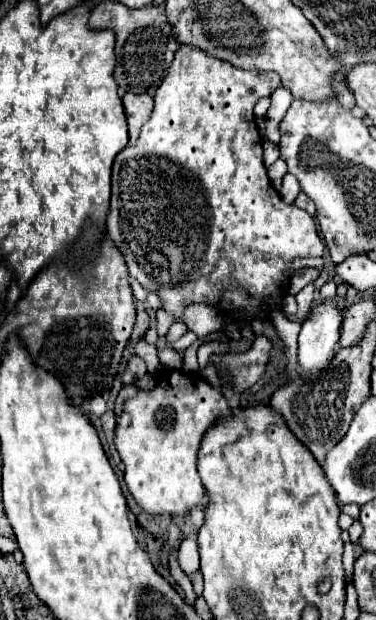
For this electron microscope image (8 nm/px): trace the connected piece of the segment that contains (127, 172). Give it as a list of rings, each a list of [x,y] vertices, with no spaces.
[[[179,47],[175,53],[171,71],[167,73],[167,77],[163,79],[163,83],[159,85],[159,89],[155,93],[155,109],[151,113],[151,119],[143,125],[137,143],[125,147],[115,157],[113,193],[111,193],[111,207],[109,207],[109,215],[107,215],[107,235],[115,243],[115,247],[123,249],[123,255],[127,255],[123,259],[127,263],[129,275],[135,277],[147,291],[155,291],[161,299],[161,309],[175,317],[173,325],[169,327],[169,333],[165,335],[167,343],[175,343],[179,337],[183,337],[189,331],[187,325],[183,323],[181,315],[183,315],[185,307],[189,307],[193,303],[205,303],[215,309],[229,309],[229,311],[231,309],[243,309],[243,311],[253,309],[257,319],[265,319],[265,309],[271,301],[271,295],[275,291],[285,293],[285,285],[287,285],[285,271],[289,269],[289,265],[303,257],[323,256],[325,245],[317,235],[313,217],[295,205],[283,203],[279,193],[273,189],[273,185],[267,177],[265,165],[263,165],[263,137],[255,125],[253,105],[257,103],[257,99],[271,95],[279,85],[281,85],[279,75],[275,75],[271,71],[237,69],[237,67],[231,67],[229,63],[223,63],[221,59],[211,59],[211,55],[203,55],[203,51],[199,51],[199,47]]]

